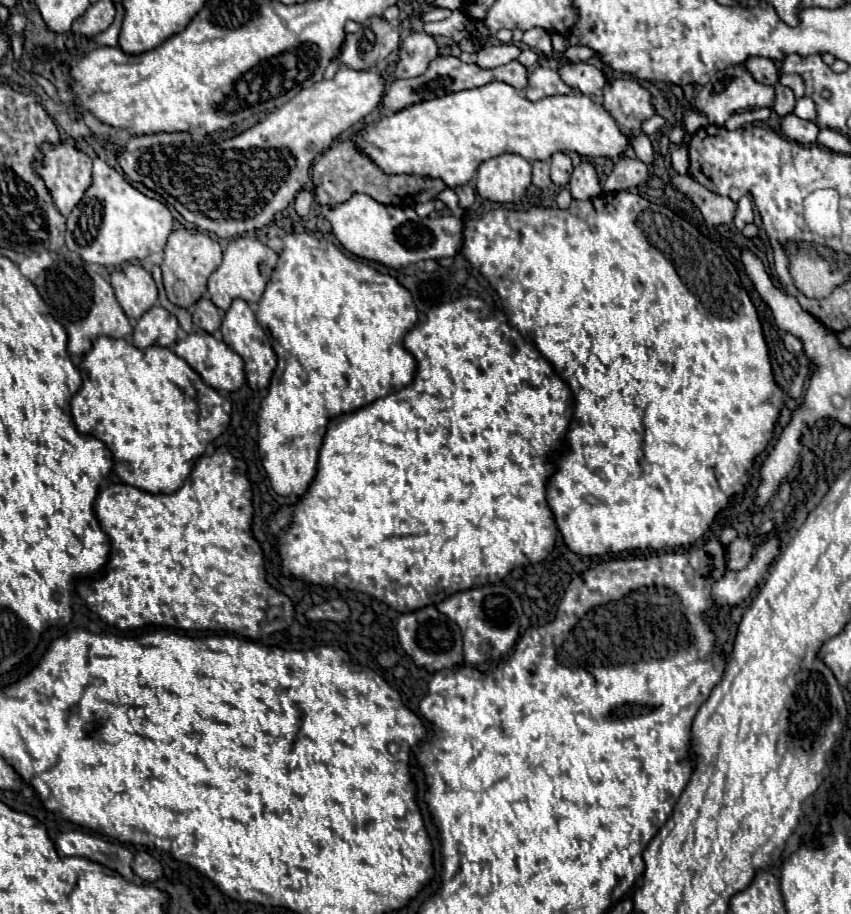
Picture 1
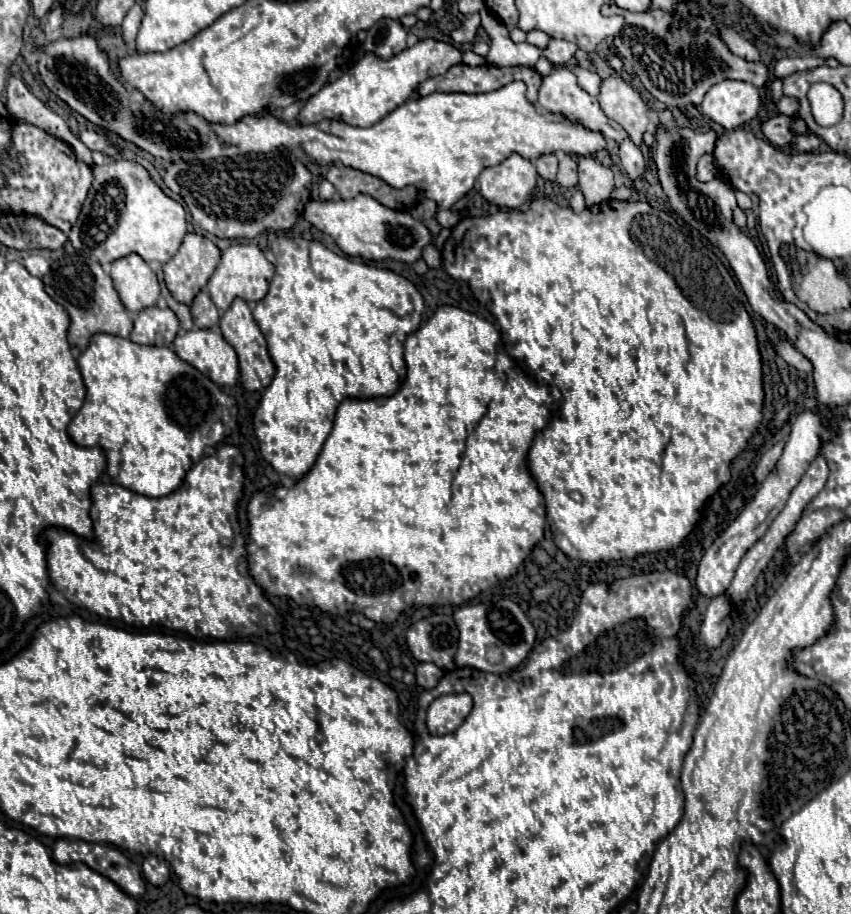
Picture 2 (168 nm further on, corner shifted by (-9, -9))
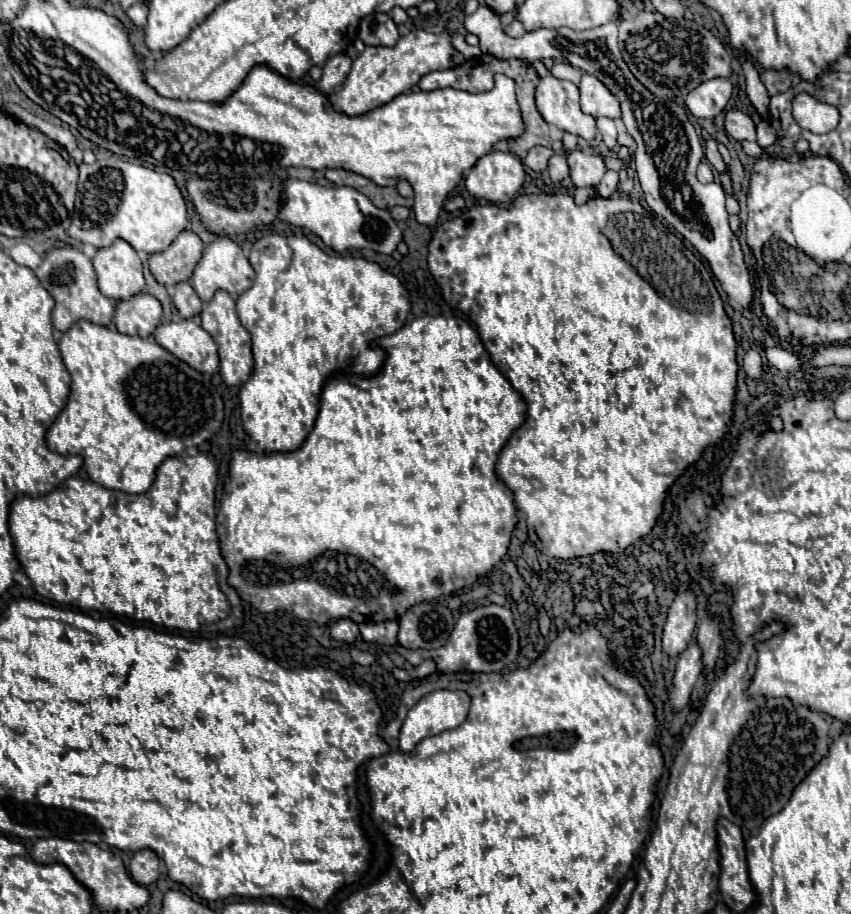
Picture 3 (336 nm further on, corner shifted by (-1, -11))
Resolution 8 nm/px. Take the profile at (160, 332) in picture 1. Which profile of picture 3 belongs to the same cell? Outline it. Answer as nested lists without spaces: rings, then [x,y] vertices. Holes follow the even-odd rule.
[[[138,293],[122,299],[114,309],[114,325],[120,333],[150,337],[156,323],[162,321],[162,305],[150,293]]]

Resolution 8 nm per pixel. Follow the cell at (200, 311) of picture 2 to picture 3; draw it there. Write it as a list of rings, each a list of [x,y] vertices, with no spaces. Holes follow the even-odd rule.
[[[182,281],[182,283],[174,285],[172,303],[178,309],[180,317],[184,317],[184,319],[200,315],[200,311],[202,311],[202,301],[196,295],[196,291],[192,291],[192,285],[188,281]]]

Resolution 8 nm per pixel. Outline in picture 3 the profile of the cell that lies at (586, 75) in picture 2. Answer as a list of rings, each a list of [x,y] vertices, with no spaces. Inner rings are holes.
[[[554,63],[552,69],[550,69],[550,73],[556,75],[556,79],[566,79],[566,81],[572,81],[576,85],[580,83],[580,75],[582,75],[580,69],[574,69],[568,63]]]

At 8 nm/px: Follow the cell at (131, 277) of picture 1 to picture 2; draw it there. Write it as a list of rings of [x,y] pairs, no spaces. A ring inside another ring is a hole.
[[[122,257],[112,263],[112,281],[114,289],[120,295],[120,301],[130,313],[140,313],[142,309],[154,307],[160,297],[160,283],[154,271],[142,257]]]

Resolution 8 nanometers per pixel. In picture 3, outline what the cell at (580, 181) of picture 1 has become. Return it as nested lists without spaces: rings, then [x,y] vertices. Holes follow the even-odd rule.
[[[580,149],[568,153],[568,165],[576,187],[596,187],[606,173],[606,165],[600,155],[590,155]]]

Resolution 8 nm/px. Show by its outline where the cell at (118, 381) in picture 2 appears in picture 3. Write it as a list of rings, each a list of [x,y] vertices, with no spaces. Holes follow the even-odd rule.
[[[80,319],[62,333],[58,347],[72,383],[64,409],[46,431],[46,445],[50,451],[62,455],[80,455],[88,477],[102,487],[124,493],[148,491],[156,467],[168,455],[180,455],[186,447],[204,443],[222,425],[224,405],[210,375],[204,375],[176,359],[152,337],[130,337],[116,329]]]

